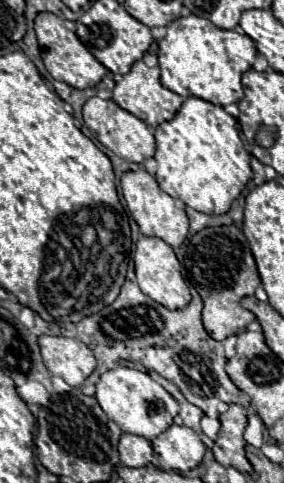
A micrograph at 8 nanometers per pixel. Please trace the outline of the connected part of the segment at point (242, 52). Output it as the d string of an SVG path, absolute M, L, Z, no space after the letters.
M201 16L177 18L167 26L167 34L159 40L161 84L175 94L189 98L197 96L217 106L227 106L243 98L241 76L251 70L257 48L253 40L235 30L221 30L211 20Z

